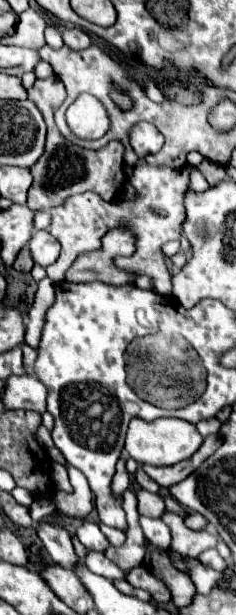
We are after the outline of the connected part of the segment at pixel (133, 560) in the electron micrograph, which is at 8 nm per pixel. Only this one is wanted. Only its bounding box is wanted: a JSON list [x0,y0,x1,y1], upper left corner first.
[105,489,147,573]

